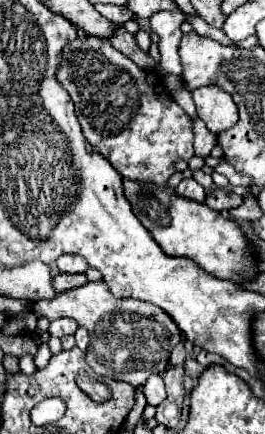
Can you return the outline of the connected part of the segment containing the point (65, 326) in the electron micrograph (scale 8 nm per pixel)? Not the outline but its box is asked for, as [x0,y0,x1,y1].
[48,318,78,338]

